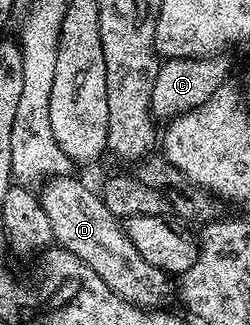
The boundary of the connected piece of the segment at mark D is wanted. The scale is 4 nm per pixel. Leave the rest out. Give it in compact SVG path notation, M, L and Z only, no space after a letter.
M71 175L59 178L48 178L41 187L41 198L45 217L49 217L49 229L52 240L62 250L73 253L109 289L120 295L125 301L136 303L138 307L148 309L163 309L167 302L173 299L173 279L168 272L157 269L137 253L133 241L129 241L124 224L115 218L109 209L105 209L102 198L95 195L82 183Z

